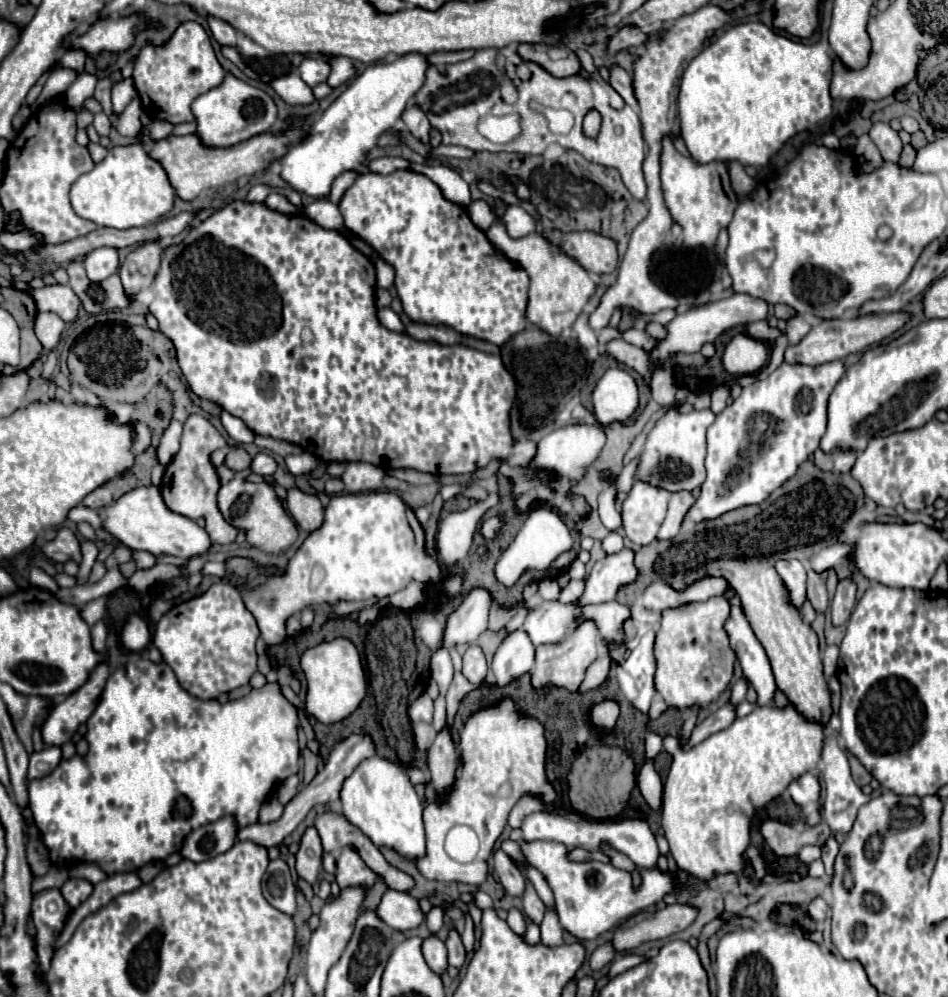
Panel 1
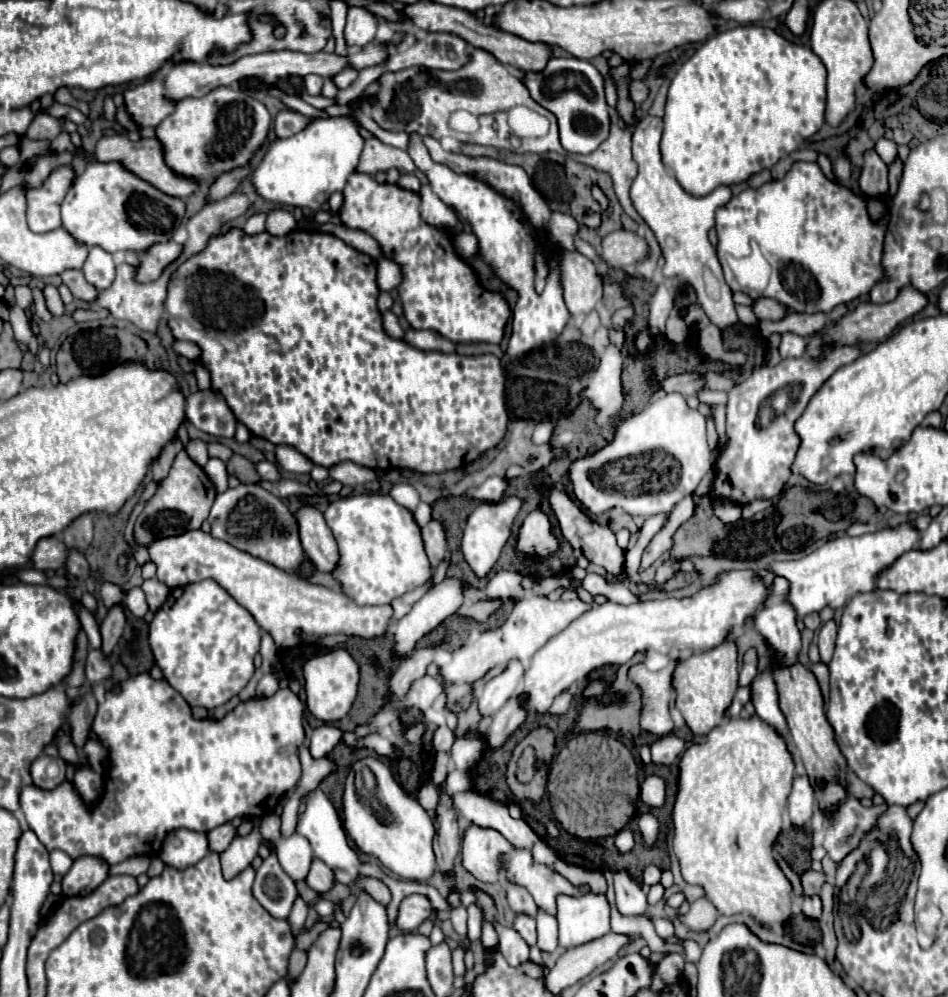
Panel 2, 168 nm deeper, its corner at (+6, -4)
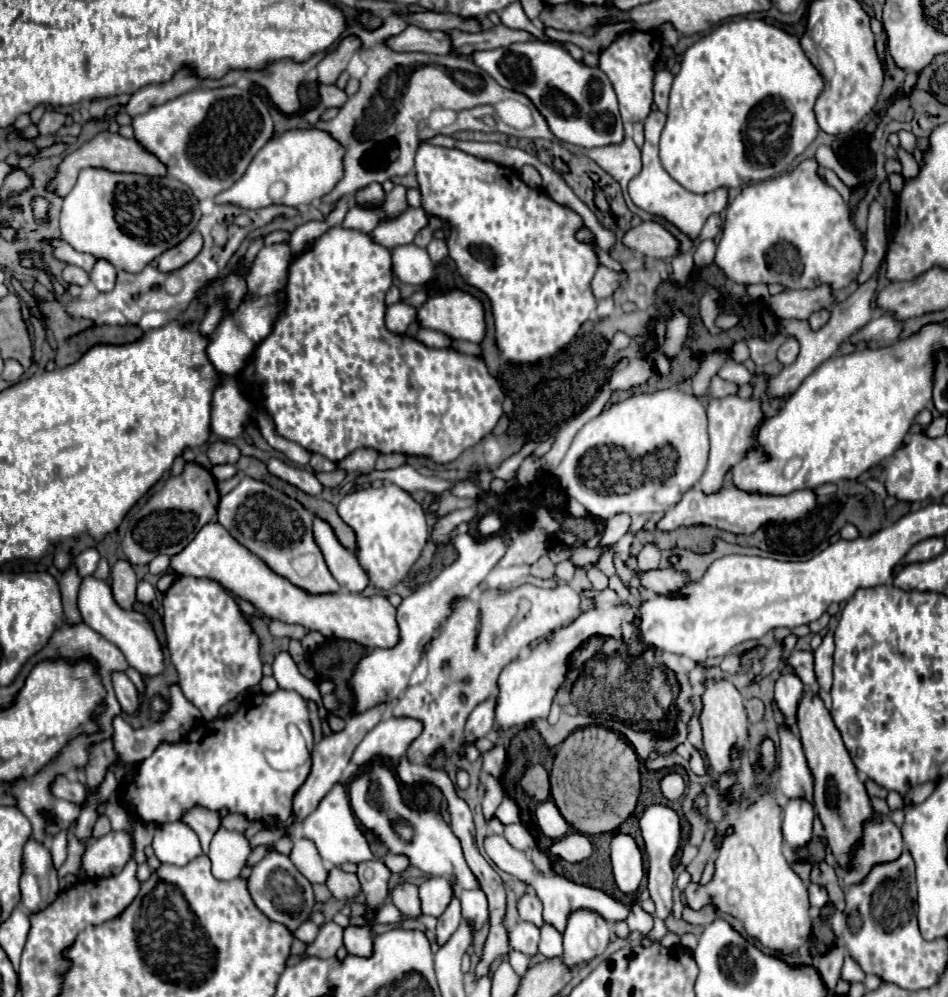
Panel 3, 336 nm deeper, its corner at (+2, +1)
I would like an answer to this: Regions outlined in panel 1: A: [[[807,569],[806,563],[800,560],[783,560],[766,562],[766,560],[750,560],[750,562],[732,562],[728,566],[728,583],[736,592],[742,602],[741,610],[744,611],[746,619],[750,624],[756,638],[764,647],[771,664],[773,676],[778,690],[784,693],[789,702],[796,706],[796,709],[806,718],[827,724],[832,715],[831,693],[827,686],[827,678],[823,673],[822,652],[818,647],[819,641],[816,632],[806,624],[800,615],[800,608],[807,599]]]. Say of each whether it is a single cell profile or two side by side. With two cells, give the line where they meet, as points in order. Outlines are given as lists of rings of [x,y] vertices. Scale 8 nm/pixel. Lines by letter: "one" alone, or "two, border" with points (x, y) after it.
A: two, border (773, 564), (785, 586), (787, 599), (799, 609)

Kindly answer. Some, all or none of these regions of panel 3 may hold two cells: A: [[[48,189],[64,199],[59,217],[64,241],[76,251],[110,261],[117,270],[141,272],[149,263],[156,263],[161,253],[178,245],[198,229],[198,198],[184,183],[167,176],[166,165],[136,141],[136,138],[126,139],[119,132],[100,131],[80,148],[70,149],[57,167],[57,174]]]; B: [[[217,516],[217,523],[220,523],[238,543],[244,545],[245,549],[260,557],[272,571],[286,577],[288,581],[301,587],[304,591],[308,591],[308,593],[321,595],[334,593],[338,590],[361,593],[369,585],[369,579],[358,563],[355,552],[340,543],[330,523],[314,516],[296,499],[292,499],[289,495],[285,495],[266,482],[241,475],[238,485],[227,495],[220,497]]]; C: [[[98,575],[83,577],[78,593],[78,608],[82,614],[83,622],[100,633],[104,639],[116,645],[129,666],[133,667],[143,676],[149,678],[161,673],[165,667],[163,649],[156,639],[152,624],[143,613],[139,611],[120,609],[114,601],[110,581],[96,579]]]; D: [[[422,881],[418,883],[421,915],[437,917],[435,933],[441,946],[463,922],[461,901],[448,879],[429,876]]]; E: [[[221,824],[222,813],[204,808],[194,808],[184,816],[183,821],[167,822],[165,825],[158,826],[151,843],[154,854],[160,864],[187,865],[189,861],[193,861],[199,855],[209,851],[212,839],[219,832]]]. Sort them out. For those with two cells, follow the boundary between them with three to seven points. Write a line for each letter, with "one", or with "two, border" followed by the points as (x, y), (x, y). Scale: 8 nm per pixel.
A: two, border (167, 176), (149, 176), (89, 166), (77, 175), (74, 184), (63, 197)
B: two, border (314, 516), (312, 519), (313, 541), (319, 549), (327, 569), (341, 589)
C: one
D: two, border (455, 892), (447, 905), (439, 917)
E: two, border (182, 822), (185, 822), (198, 837), (204, 852)

